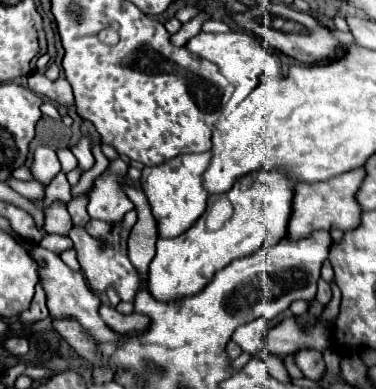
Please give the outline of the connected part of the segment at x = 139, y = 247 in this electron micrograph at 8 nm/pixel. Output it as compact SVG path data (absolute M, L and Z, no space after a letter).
M126 186L128 198L138 208L138 222L128 238L128 258L132 266L136 266L136 272L140 278L146 278L148 264L154 256L154 244L156 244L156 222L150 212L150 204L142 190L136 190L132 186Z

